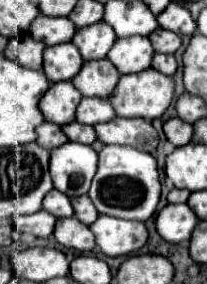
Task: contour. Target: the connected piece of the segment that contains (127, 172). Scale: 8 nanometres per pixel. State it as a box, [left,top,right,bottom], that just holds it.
[88,145,160,221]

